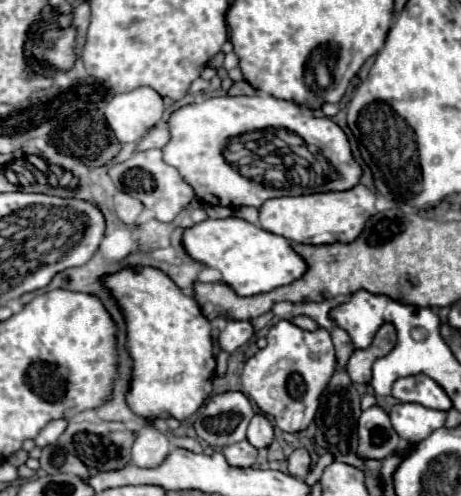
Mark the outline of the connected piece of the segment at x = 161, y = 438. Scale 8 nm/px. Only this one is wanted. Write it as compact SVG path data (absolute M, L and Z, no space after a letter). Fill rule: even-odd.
M144 426L138 430L132 446L132 464L138 468L154 468L164 462L168 452L168 438L158 428Z

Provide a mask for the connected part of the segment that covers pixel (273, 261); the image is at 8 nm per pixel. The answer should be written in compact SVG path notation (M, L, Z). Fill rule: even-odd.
M230 216L224 220L208 218L200 224L194 224L184 232L184 248L194 260L220 270L222 282L232 286L238 296L270 292L278 286L302 278L302 274L308 268L304 258L298 252L294 252L290 240L266 232L238 216Z

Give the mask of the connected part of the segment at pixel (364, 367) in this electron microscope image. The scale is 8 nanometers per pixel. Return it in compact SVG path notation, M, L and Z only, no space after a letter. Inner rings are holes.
M370 346L366 350L354 350L354 354L350 356L350 362L346 366L348 376L352 378L352 382L356 384L368 384L372 380L372 362L380 356L382 352L378 352L378 346Z

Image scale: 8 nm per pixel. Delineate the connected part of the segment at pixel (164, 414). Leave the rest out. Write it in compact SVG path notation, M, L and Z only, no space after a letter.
M142 268L140 272L132 270L120 270L118 274L112 274L104 280L104 284L112 290L112 294L118 298L118 304L124 310L126 316L126 334L128 334L128 352L132 356L132 382L130 390L126 394L128 406L134 414L154 422L158 418L176 418L186 420L190 418L208 398L212 392L212 378L216 372L216 358L212 348L212 336L210 336L210 320L202 314L198 302L186 294L160 270L156 268Z

